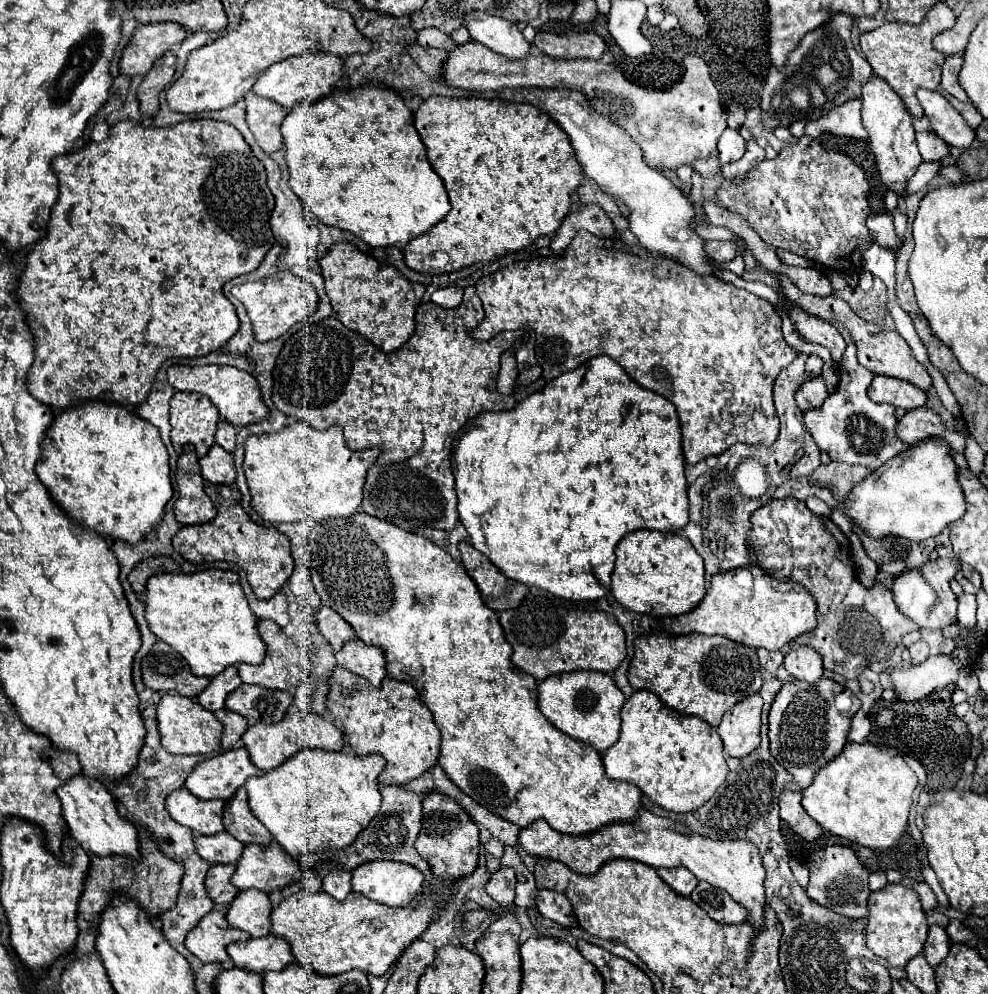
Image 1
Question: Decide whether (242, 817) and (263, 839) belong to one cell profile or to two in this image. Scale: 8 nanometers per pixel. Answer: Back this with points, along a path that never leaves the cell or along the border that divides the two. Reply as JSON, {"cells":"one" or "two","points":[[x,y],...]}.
{"cells":"one","points":[[253,830]]}

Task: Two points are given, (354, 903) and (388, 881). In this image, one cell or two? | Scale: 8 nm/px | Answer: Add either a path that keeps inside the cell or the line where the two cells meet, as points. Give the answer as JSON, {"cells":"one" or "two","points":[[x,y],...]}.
{"cells":"two","points":[[352,890],[356,893],[361,893],[372,901],[385,903],[392,907],[415,906],[417,904],[417,896],[426,883]]}

